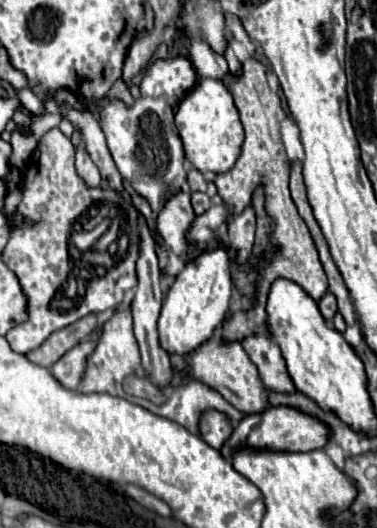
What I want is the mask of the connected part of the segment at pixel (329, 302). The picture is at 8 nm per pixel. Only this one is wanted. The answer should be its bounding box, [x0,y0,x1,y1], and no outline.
[318,292,336,322]

